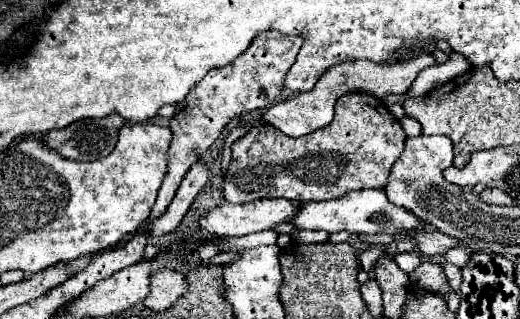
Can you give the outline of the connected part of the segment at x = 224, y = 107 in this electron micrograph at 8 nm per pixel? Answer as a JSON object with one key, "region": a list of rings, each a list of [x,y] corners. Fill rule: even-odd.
{"region":[[[266,32],[266,36],[258,36],[254,44],[234,60],[234,64],[228,64],[226,68],[216,68],[210,72],[210,76],[204,76],[202,84],[186,96],[182,104],[176,108],[176,116],[170,120],[170,130],[174,134],[172,138],[172,148],[170,148],[170,164],[168,164],[168,174],[162,182],[162,188],[158,192],[156,204],[144,222],[146,226],[152,224],[158,216],[162,216],[172,202],[184,172],[190,170],[190,166],[196,162],[196,154],[204,154],[214,140],[222,134],[224,126],[242,116],[244,112],[252,110],[262,110],[268,108],[282,92],[282,80],[290,66],[294,64],[294,56],[298,54],[298,48],[302,46],[302,38],[298,36],[282,36],[280,32]]]}

